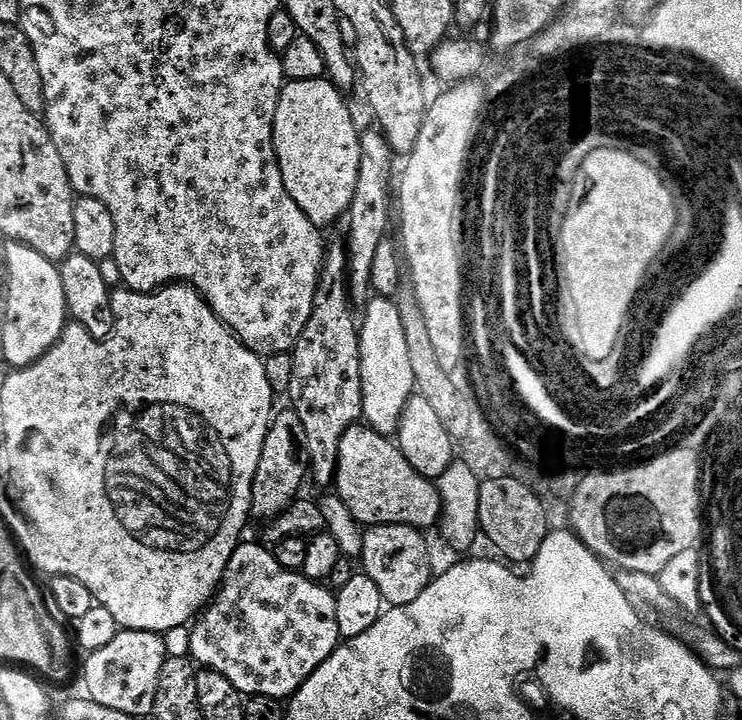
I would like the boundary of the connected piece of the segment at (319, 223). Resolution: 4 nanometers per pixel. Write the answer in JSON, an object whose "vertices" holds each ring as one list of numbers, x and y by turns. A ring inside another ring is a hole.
{"vertices":[[321,78,310,82,285,83,278,98,278,110,274,114,272,141,276,147,276,161,282,174,288,196,298,202,298,210,314,222,314,226,327,230,348,215,354,198,354,186,358,185,361,129,356,129,356,120,344,101,345,96,331,80]]}

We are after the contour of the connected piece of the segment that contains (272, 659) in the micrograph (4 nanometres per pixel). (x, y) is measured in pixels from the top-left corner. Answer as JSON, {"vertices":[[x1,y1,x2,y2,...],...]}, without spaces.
{"vertices":[[241,542,234,550,214,599,191,625,192,637,188,640,187,651,201,669,209,668,230,678,245,697,269,696,284,700,294,695,310,674,314,674,314,670,340,647,338,610,333,589,323,588,326,587,323,583,311,580,302,571,283,568,275,551,261,544]]}

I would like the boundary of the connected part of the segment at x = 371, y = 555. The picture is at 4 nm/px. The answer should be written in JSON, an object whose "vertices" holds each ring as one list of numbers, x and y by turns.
{"vertices":[[377,524,364,532,364,553,362,555,363,575,369,576,382,590,385,605,397,608,406,606,426,590,434,578,432,556,428,553,428,544,424,541,425,533,419,528,405,524]]}

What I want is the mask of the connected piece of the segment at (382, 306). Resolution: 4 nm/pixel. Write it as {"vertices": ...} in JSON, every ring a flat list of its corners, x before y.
{"vertices":[[369,299,363,312,358,324,362,362,362,410,364,411,362,420,378,434,392,438,395,437,400,425,406,402,416,392,405,331,402,328,399,306,395,299]]}

